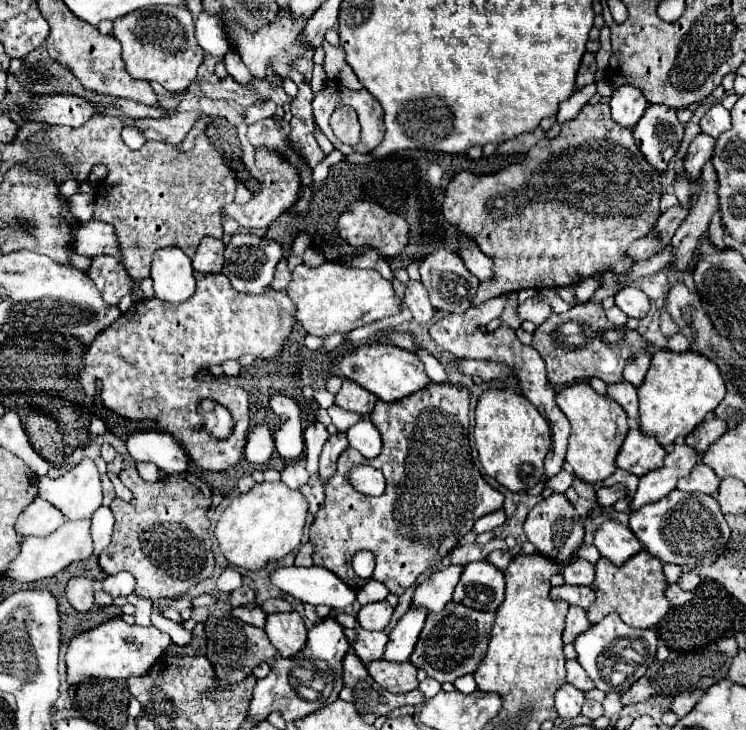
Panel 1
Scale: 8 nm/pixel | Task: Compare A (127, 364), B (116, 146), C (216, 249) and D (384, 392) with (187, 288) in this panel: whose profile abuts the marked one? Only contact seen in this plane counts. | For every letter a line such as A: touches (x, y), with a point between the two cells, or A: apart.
A: touches (182, 301)
B: touches (164, 247)
C: touches (192, 266)
D: apart

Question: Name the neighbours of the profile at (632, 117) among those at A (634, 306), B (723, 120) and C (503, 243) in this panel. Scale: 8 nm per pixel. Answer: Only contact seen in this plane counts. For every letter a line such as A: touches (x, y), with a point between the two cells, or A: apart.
A: apart
B: apart
C: touches (616, 122)

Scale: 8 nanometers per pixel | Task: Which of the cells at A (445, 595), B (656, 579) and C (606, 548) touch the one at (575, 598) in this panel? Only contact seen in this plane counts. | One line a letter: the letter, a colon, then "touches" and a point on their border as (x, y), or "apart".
A: apart
B: touches (594, 597)
C: apart

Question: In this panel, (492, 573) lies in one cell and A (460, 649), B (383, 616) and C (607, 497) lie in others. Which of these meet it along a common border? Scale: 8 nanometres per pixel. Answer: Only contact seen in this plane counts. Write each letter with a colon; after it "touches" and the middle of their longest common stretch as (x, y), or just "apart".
A: touches (472, 607)
B: apart
C: apart

